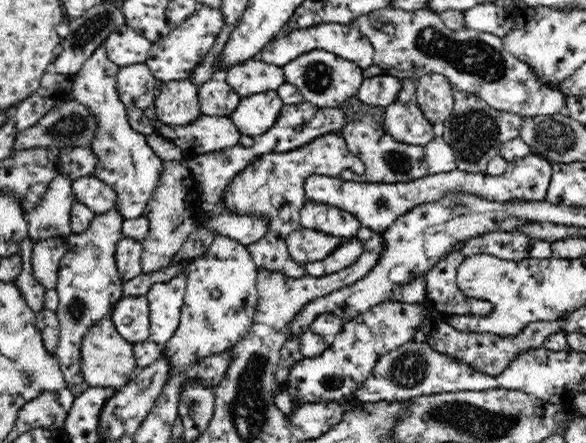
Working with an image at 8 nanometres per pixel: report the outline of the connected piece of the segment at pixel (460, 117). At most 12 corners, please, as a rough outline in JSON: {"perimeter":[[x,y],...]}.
{"perimeter":[[458,90],[442,137],[458,169],[485,173],[523,118]]}

